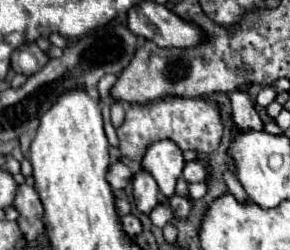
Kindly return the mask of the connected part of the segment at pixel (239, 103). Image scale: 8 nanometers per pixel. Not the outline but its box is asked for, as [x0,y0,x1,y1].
[229,84,263,130]

